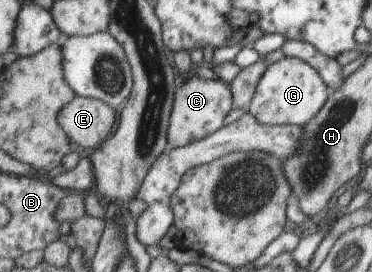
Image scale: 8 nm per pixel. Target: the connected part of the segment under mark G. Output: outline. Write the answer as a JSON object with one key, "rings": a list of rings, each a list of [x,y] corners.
{"rings":[[[284,56],[263,70],[246,110],[260,124],[304,126],[322,109],[327,95],[323,80],[307,62]]]}

